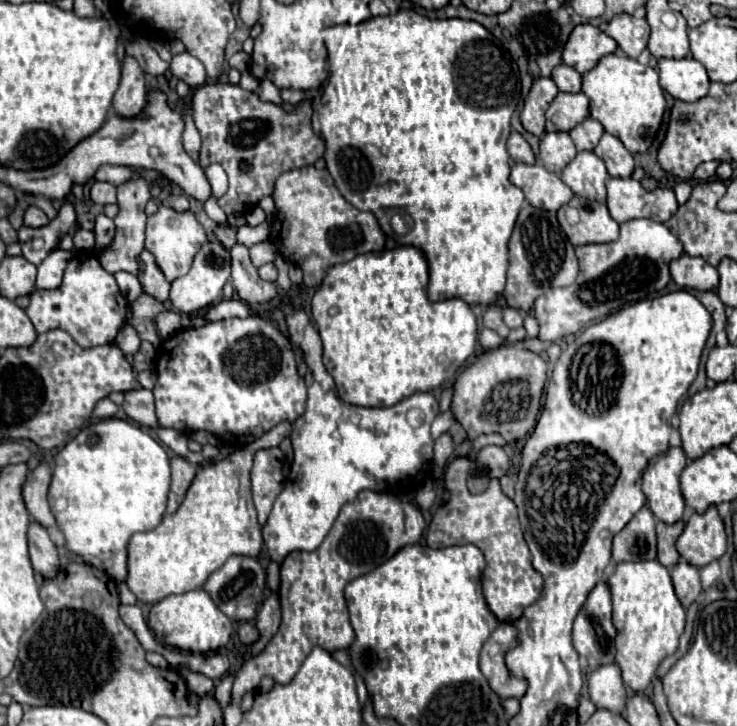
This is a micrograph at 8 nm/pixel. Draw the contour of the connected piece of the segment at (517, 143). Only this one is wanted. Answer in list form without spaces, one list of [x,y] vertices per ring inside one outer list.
[[[518,131],[510,133],[510,139],[508,139],[506,147],[508,147],[508,153],[514,159],[514,163],[528,163],[528,165],[532,165],[536,161],[530,145],[526,143],[526,139]]]

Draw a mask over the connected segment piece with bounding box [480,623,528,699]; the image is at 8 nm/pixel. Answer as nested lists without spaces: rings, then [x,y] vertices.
[[[500,623],[498,629],[494,631],[494,635],[484,643],[482,653],[480,653],[480,669],[484,671],[484,675],[492,683],[492,689],[502,699],[508,699],[508,697],[520,699],[528,689],[528,683],[520,677],[514,677],[504,663],[506,653],[510,649],[514,649],[516,645],[518,645],[516,625],[514,623]]]

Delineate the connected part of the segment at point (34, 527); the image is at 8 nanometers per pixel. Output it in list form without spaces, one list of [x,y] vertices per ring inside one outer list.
[[[34,521],[30,523],[30,529],[28,529],[28,545],[30,545],[30,561],[34,567],[34,573],[42,575],[44,579],[56,577],[60,569],[56,545],[48,537],[48,531]]]

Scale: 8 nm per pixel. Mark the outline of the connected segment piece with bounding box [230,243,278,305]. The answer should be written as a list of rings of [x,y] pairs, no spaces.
[[[236,243],[230,249],[230,259],[232,259],[232,285],[242,301],[246,301],[248,305],[258,305],[276,297],[278,293],[276,283],[258,277],[256,267],[250,261],[248,247]]]

